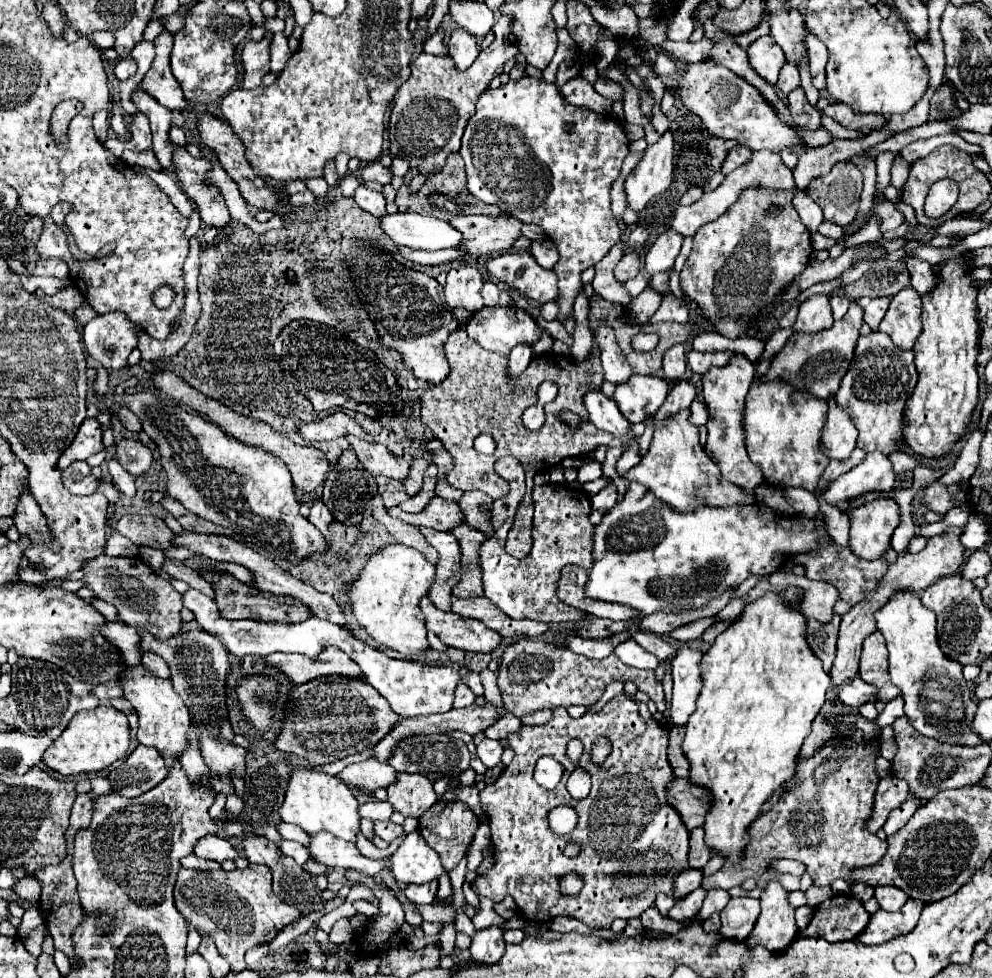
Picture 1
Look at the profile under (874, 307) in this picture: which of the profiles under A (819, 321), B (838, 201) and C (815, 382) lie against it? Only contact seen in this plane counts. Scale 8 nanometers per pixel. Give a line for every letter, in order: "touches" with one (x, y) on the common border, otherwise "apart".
A: apart
B: apart
C: touches (862, 308)

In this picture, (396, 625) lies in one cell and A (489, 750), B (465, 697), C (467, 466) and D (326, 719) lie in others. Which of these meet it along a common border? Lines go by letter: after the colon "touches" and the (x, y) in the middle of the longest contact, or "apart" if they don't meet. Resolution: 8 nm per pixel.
A: apart
B: apart
C: apart
D: apart

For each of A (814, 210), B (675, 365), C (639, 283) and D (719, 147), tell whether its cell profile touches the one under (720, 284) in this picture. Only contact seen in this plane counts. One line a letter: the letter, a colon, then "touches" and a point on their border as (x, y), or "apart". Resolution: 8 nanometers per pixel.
A: touches (799, 214)
B: apart
C: apart
D: apart

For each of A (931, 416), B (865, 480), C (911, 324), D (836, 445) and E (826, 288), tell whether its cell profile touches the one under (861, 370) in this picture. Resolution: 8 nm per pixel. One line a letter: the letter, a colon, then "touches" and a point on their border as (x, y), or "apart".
A: touches (909, 396)
B: touches (878, 452)
C: touches (894, 341)
D: touches (849, 417)
E: apart

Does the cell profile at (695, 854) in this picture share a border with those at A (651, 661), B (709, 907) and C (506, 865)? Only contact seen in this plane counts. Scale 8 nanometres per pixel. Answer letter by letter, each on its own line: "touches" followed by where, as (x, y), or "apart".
A: apart
B: apart
C: touches (688, 849)

